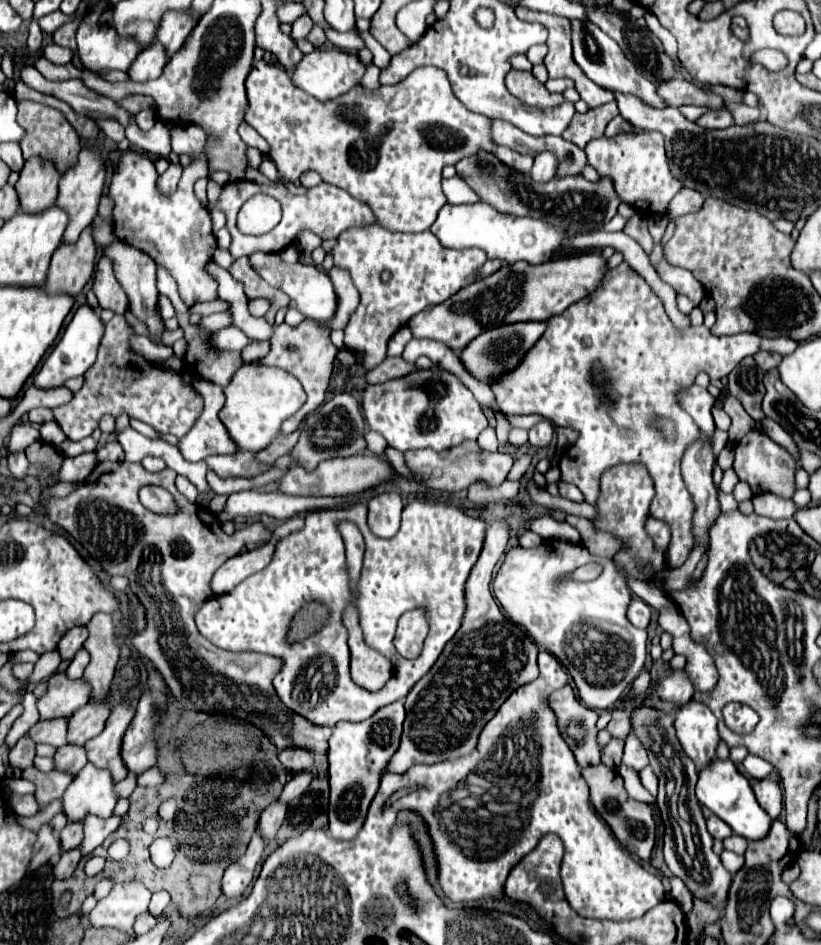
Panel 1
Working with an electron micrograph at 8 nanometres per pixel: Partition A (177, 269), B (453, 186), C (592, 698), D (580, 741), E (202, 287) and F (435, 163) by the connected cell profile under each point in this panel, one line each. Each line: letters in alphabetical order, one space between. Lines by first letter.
A E
B
C
D
F

